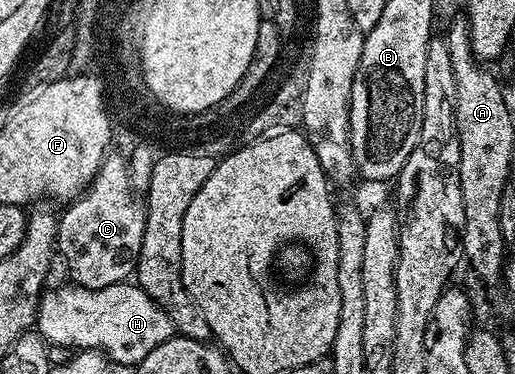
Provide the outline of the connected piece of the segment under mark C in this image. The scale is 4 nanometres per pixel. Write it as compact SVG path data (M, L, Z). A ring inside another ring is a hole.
M119 152L108 153L99 165L91 185L64 210L67 211L58 215L57 250L61 258L63 254L63 262L71 273L70 281L76 286L84 286L90 290L104 290L118 282L128 281L135 273L141 252L141 240L145 236L145 206L131 189L127 158Z

